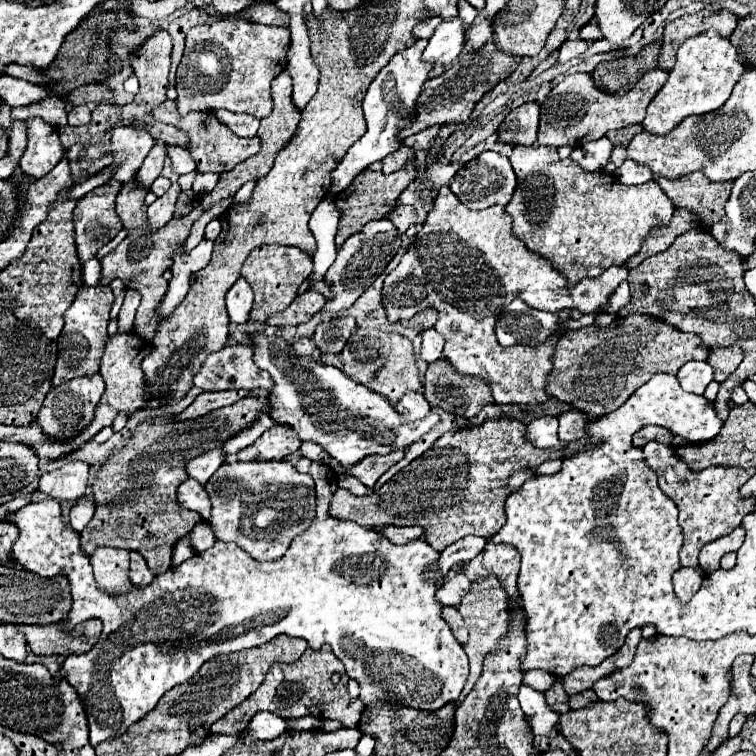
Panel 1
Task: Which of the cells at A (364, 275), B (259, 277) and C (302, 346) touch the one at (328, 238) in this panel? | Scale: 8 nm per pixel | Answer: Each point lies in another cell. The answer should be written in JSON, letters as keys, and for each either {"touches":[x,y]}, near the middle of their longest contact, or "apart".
{"A":{"touches":[333,262]},"B":{"touches":[312,264]},"C":"apart"}

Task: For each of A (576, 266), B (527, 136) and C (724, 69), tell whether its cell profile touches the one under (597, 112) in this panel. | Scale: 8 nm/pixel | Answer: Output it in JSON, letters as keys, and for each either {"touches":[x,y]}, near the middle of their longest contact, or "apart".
{"A":{"touches":[546,145]},"B":{"touches":[538,124]},"C":{"touches":[654,96]}}

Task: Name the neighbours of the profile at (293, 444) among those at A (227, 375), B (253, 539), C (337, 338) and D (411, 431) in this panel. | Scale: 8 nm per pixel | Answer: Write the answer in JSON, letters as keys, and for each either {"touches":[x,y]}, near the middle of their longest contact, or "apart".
{"A":"apart","B":{"touches":[262,459]},"C":"apart","D":{"touches":[293,429]}}

